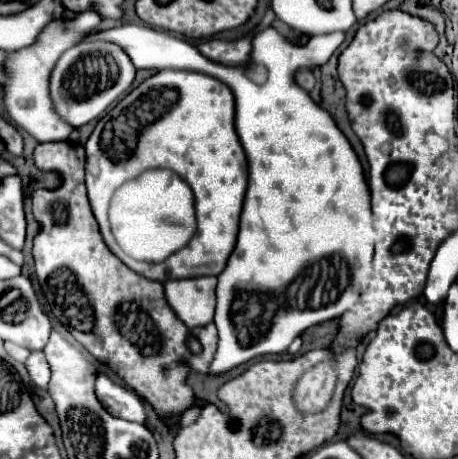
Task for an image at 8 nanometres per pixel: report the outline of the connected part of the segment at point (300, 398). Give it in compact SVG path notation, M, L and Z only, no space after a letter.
M320 362L308 370L294 388L294 402L300 412L320 412L332 398L336 372L332 362Z

